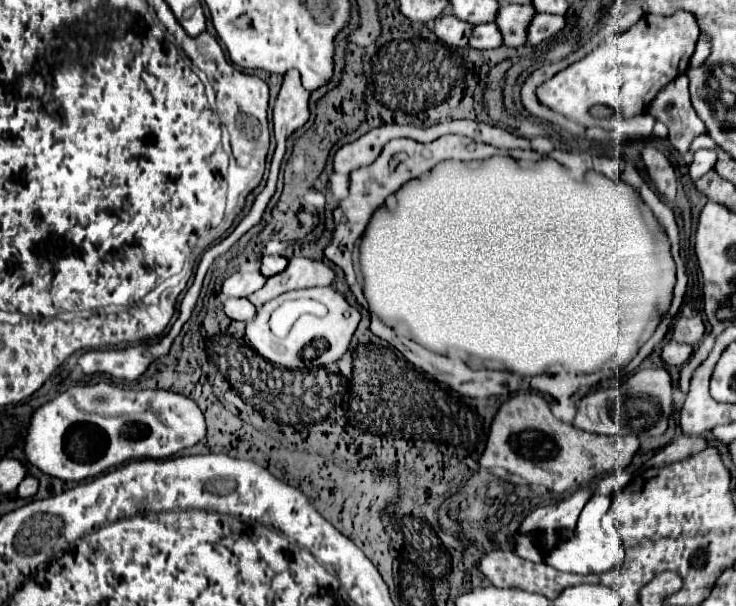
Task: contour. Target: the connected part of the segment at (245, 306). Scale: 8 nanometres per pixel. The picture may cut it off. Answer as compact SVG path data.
M226 299L224 313L234 321L252 321L256 315L256 307L248 299Z

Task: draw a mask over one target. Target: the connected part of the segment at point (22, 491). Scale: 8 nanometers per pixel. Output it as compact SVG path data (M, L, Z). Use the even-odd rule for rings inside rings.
M26 477L26 479L18 485L16 495L18 495L18 497L34 497L36 491L38 491L38 479L34 479L34 477Z

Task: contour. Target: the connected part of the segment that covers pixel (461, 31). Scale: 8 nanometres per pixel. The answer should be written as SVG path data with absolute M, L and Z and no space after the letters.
M444 11L438 19L426 23L426 27L448 47L466 47L472 33L472 25L456 19L450 11Z

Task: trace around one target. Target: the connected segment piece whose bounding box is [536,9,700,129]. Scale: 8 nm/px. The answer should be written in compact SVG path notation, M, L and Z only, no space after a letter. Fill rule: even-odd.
M680 9L670 17L646 13L628 31L616 37L606 37L606 41L602 41L584 59L538 85L536 97L548 109L576 121L582 127L610 129L610 119L594 119L588 109L598 103L610 105L616 109L618 119L630 119L644 113L666 83L686 73L698 35L700 27L690 11Z

